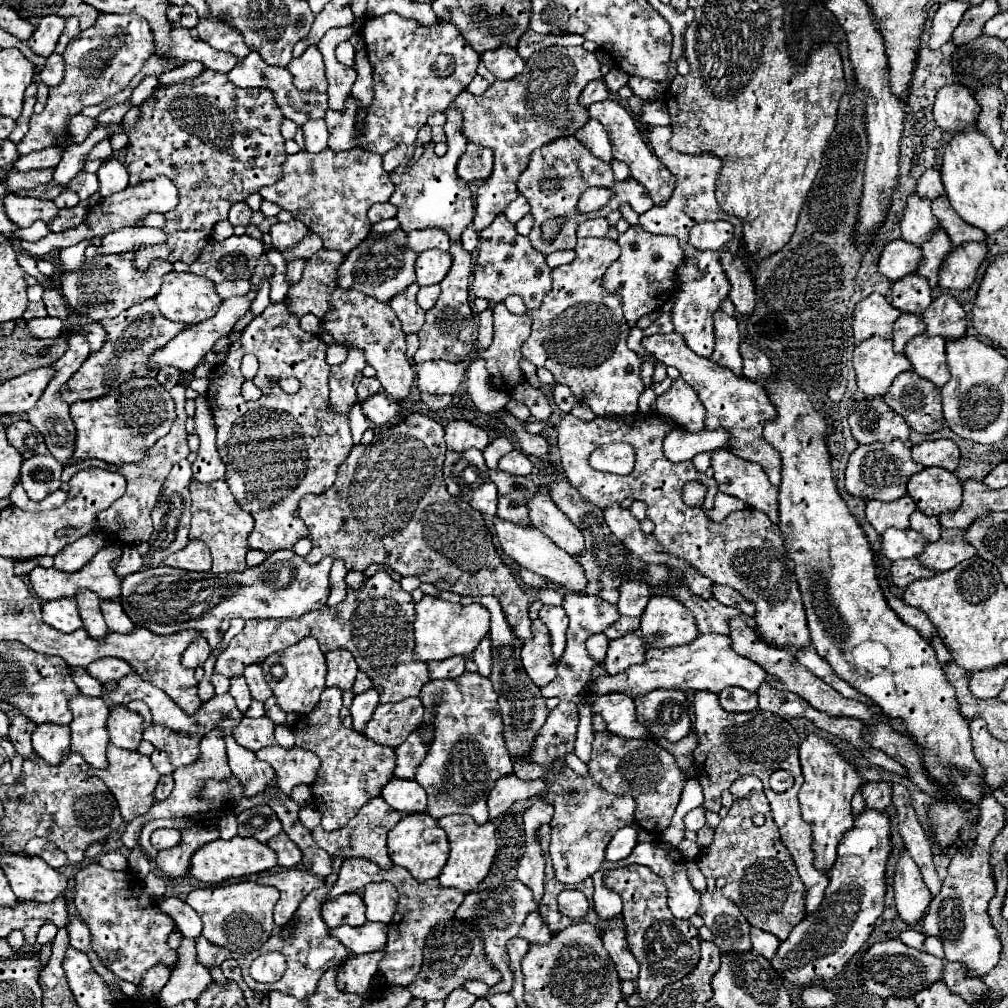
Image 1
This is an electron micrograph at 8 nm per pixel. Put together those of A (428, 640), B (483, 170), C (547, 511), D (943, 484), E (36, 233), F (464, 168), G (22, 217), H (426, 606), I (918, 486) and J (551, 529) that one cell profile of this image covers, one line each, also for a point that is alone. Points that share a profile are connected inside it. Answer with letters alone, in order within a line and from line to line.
A H
B F
C J
D I
E
G

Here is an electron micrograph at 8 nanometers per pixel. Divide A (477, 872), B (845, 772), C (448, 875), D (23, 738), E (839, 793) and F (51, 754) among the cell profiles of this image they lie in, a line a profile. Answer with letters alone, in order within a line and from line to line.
A C
B E
D
F

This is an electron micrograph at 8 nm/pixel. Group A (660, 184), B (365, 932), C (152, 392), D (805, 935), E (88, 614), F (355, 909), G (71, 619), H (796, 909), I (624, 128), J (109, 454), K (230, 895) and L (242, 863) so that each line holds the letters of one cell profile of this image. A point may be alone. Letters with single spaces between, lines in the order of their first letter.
A I
B
C J
D
E
F
G
H
K
L

